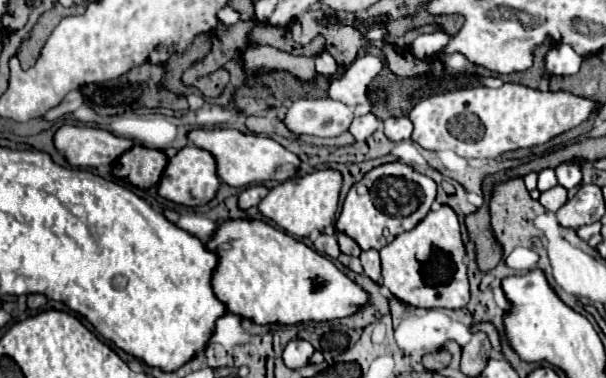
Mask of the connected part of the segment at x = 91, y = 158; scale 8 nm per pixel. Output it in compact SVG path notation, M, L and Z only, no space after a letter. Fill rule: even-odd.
M63 125L55 133L55 147L65 153L73 167L99 167L111 165L123 151L133 147L131 139L115 137L113 133L97 127Z

